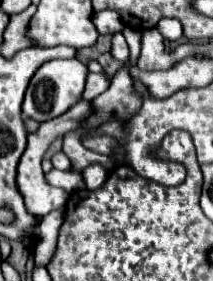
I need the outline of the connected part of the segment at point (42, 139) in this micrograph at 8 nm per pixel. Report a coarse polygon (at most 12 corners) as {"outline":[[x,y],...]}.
{"outline":[[91,104],[28,134],[17,166],[17,188],[27,212],[45,216],[65,208],[69,194],[48,185],[41,163],[57,136],[79,128]]}

